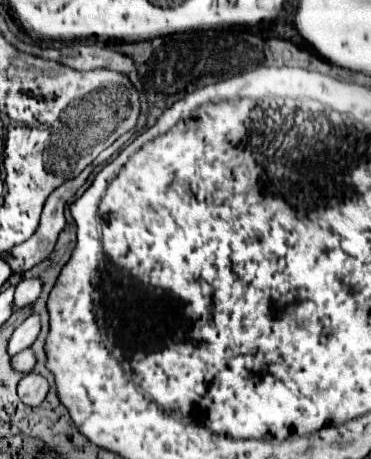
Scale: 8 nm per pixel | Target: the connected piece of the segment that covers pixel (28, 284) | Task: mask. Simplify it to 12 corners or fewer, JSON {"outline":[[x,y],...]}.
{"outline":[[38,278],[22,280],[16,286],[14,306],[32,304],[42,290]]}

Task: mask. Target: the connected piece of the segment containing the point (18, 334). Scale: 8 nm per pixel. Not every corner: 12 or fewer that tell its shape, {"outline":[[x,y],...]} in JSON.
{"outline":[[32,314],[14,330],[8,354],[30,348],[40,332],[40,318]]}

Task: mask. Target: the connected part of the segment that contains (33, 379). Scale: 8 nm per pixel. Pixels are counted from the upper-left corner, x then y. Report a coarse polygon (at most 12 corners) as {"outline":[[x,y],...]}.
{"outline":[[30,372],[18,384],[26,406],[38,406],[48,394],[48,380]]}

